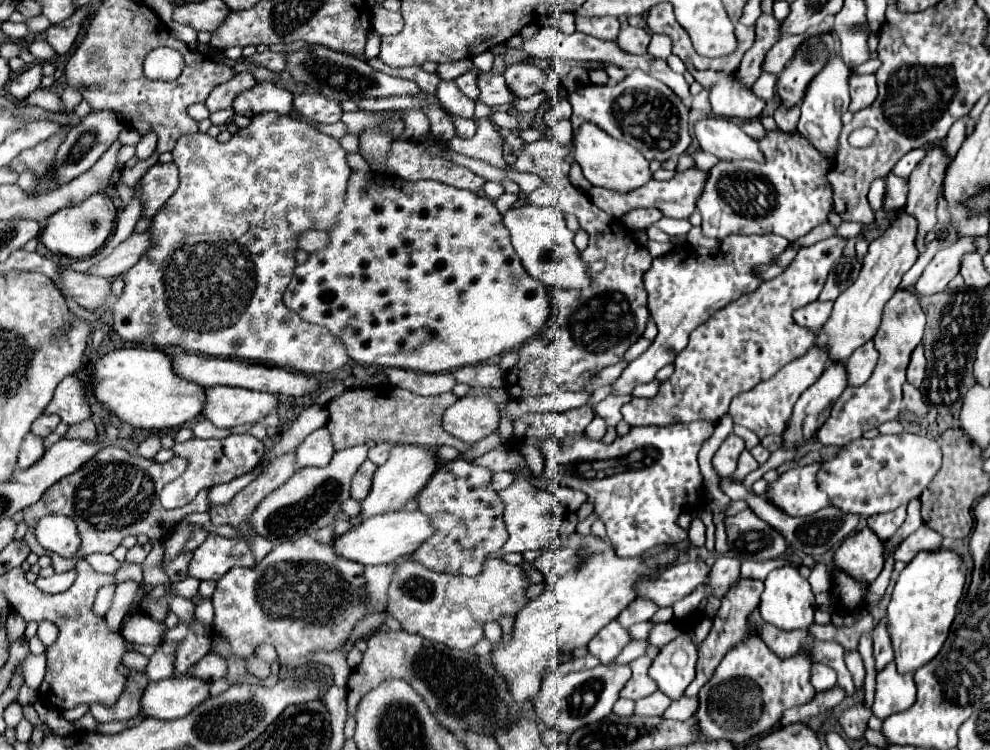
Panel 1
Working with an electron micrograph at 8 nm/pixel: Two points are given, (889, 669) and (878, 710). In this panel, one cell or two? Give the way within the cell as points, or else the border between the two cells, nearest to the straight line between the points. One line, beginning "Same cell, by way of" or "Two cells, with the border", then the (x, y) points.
Same cell, by way of (883, 707)

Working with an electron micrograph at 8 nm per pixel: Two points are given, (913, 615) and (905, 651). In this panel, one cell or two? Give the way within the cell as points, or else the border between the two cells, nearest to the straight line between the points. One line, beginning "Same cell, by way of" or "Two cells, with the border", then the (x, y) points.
Same cell, by way of (916, 630)

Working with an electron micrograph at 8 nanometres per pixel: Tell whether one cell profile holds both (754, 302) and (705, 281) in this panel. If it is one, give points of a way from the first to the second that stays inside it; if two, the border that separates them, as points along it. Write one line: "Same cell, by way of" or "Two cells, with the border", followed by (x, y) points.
Two cells, with the border (690, 334), (710, 316), (713, 316), (718, 310), (722, 310), (726, 304), (730, 304), (730, 302), (739, 298), (739, 295), (757, 290), (763, 282)

